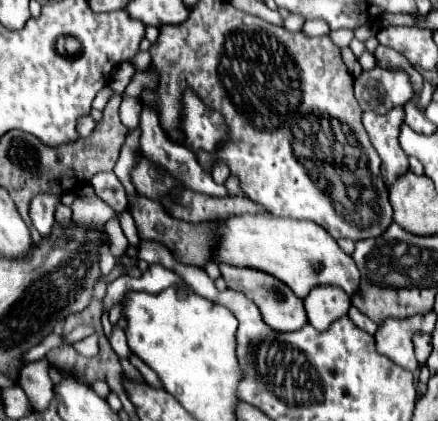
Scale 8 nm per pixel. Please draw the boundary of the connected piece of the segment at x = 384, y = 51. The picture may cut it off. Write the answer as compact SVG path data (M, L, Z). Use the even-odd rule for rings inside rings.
M382 45L376 49L374 55L376 55L378 65L384 67L384 69L404 69L404 71L410 75L410 79L412 79L414 91L416 91L416 93L422 91L422 75L414 69L414 65L408 63L406 57L398 55L394 49L390 49L390 47L382 47Z

